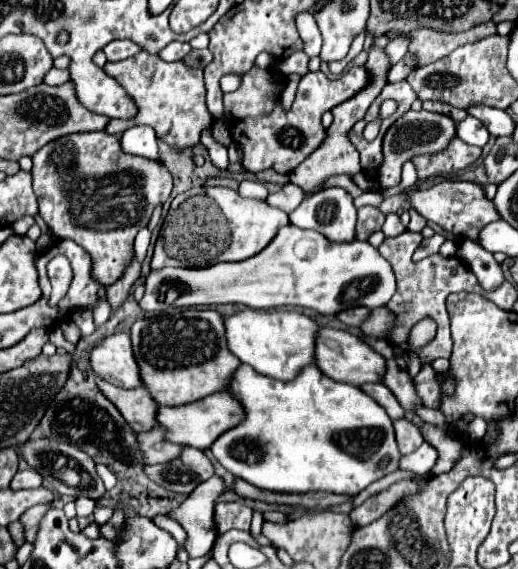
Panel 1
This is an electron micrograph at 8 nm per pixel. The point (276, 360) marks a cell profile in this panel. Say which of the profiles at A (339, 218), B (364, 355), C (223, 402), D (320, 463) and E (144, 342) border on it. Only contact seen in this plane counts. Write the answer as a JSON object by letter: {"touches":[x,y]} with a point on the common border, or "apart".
{"A":"apart","B":{"touches":[315,344]},"C":"apart","D":{"touches":[274,377]},"E":{"touches":[227,342]}}

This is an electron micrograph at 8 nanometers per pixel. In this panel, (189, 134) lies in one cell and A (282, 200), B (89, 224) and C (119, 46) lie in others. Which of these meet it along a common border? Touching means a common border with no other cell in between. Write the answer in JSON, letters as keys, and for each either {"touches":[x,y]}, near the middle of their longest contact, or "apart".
{"A":"apart","B":{"touches":[112,133]},"C":{"touches":[125,58]}}

